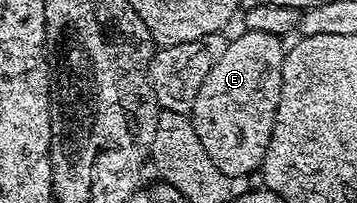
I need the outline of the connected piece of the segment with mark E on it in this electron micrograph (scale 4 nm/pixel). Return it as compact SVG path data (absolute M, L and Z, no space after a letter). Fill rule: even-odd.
M245 29L229 41L225 53L202 82L194 98L194 106L188 113L202 148L212 162L228 175L248 176L263 165L281 100L282 72L272 72L272 64L268 64L268 72L264 72L264 68L260 68L260 64L264 64L264 56L260 56L260 52L252 52L252 48L244 48L248 40L252 40L252 44L260 44L260 36L264 36L264 40L277 38L268 30Z

